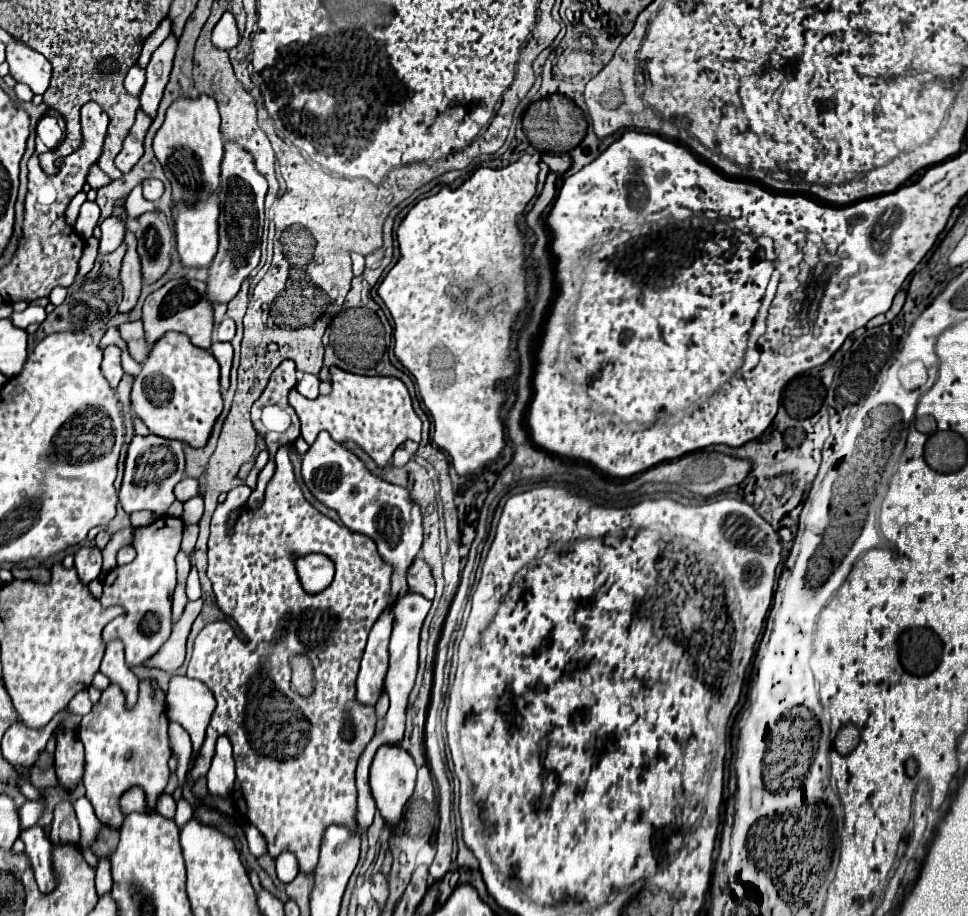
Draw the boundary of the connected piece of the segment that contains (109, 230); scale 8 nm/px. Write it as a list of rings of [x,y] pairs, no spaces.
[[[111,215],[101,223],[101,233],[103,233],[103,237],[101,237],[99,253],[111,253],[123,243],[125,223],[117,215]]]

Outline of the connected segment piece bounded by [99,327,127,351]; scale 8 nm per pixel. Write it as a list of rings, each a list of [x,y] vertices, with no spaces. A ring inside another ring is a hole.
[[[109,327],[107,329],[107,333],[103,335],[103,339],[101,339],[101,343],[99,343],[103,349],[107,347],[107,345],[117,345],[121,351],[125,351],[125,347],[127,347],[127,343],[123,343],[123,339],[121,339],[121,335],[119,335],[119,329],[117,327]]]

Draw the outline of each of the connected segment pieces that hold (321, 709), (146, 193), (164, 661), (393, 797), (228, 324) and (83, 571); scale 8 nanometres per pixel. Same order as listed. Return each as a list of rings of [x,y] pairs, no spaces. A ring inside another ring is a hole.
[[[286,445],[277,451],[275,475],[267,485],[261,507],[247,507],[247,498],[251,491],[246,485],[240,485],[227,493],[225,503],[216,507],[211,519],[207,577],[213,583],[213,593],[219,609],[237,621],[247,641],[233,641],[231,625],[219,629],[219,639],[215,637],[215,629],[211,629],[213,625],[207,625],[195,641],[187,677],[203,681],[213,695],[219,695],[219,707],[211,717],[211,723],[206,729],[205,743],[199,757],[195,759],[195,767],[187,781],[193,783],[195,779],[207,775],[211,759],[215,755],[217,738],[227,735],[233,743],[237,761],[237,785],[231,795],[235,809],[259,829],[259,833],[267,841],[267,853],[271,857],[277,857],[283,851],[291,851],[299,859],[301,873],[313,873],[319,861],[319,845],[325,829],[333,823],[351,829],[355,829],[357,825],[355,767],[365,745],[375,735],[377,715],[375,707],[359,705],[359,701],[355,699],[355,679],[367,643],[367,633],[371,631],[379,615],[395,605],[395,597],[391,593],[393,567],[379,557],[377,545],[367,535],[351,533],[343,525],[337,525],[329,517],[321,515],[311,503],[307,503],[301,487],[295,483],[293,465],[288,454]],[[231,513],[237,513],[237,519],[229,529],[227,523]],[[307,553],[323,553],[335,563],[333,583],[317,595],[309,595],[303,591],[293,565],[295,555],[299,557]],[[297,653],[305,653],[315,663],[315,691],[309,697],[301,697],[293,689],[289,689],[287,659]],[[345,719],[351,719],[355,727],[353,741],[341,739],[341,727]]]
[[[159,179],[143,181],[143,197],[147,201],[157,201],[163,195],[163,183]]]
[[[202,599],[189,601],[189,603],[187,603],[183,615],[181,615],[179,621],[173,625],[173,633],[171,633],[169,641],[145,663],[145,667],[155,667],[155,669],[161,669],[161,671],[173,673],[173,671],[177,671],[177,669],[183,665],[183,661],[185,661],[187,635],[189,635],[191,625],[193,625],[193,621],[197,619],[197,615],[199,615],[202,606]]]
[[[383,745],[371,765],[371,793],[377,805],[379,815],[385,821],[385,827],[395,833],[397,825],[401,821],[403,815],[403,807],[405,803],[411,799],[413,789],[415,789],[415,775],[417,775],[417,767],[411,759],[411,755],[407,751],[403,751],[399,745]]]
[[[225,319],[217,329],[217,341],[231,341],[235,337],[235,321]]]
[[[81,547],[75,553],[75,569],[79,573],[79,579],[87,585],[101,573],[101,551],[97,547]]]

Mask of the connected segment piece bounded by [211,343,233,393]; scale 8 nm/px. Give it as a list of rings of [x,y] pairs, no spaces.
[[[213,343],[211,347],[213,357],[221,365],[221,391],[225,393],[229,389],[229,371],[231,371],[231,361],[233,361],[233,347],[231,343]]]

